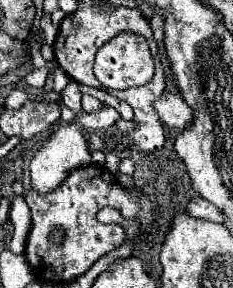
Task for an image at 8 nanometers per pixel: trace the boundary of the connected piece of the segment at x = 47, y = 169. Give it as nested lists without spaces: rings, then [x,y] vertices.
[[[102,106],[98,112],[90,112],[90,114],[84,112],[76,120],[72,120],[70,125],[69,123],[64,124],[52,132],[48,142],[36,152],[36,156],[30,162],[30,184],[32,184],[32,188],[38,194],[54,192],[68,178],[68,174],[72,170],[90,164],[90,152],[88,149],[85,149],[85,145],[82,145],[85,144],[83,140],[85,140],[86,134],[90,134],[90,132],[104,132],[104,130],[112,128],[118,120],[120,120],[120,112],[117,112],[112,106]]]

